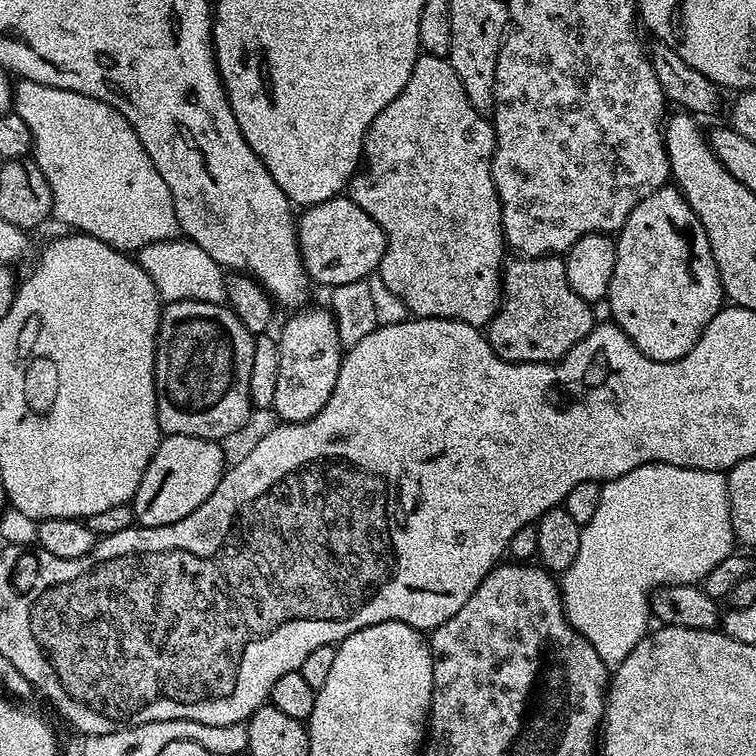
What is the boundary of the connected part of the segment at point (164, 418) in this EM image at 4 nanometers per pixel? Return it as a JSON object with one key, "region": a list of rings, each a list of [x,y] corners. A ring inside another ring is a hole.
{"region":[[[173,300],[163,305],[160,313],[160,333],[156,339],[156,413],[158,414],[158,422],[160,423],[160,431],[164,436],[193,436],[194,438],[206,438],[217,442],[224,442],[227,436],[232,436],[244,423],[248,420],[248,415],[254,412],[252,407],[252,399],[250,398],[250,369],[254,367],[254,336],[248,332],[247,327],[236,316],[232,308],[224,304],[211,304],[210,302],[194,302],[193,300]]]}

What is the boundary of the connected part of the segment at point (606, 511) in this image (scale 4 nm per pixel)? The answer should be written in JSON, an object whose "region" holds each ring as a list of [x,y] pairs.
{"region":[[[647,464],[630,470],[630,474],[622,474],[618,478],[600,484],[600,497],[598,498],[598,511],[590,522],[583,524],[580,530],[580,545],[578,556],[571,566],[561,575],[561,596],[564,602],[564,610],[572,627],[579,630],[582,635],[591,642],[599,657],[609,668],[615,668],[626,660],[626,655],[634,650],[634,646],[646,636],[650,630],[649,622],[652,622],[651,599],[652,593],[658,588],[666,588],[671,584],[699,585],[722,562],[722,558],[733,555],[732,544],[737,543],[737,538],[732,533],[730,522],[730,502],[728,501],[728,477],[722,472],[710,470],[694,470],[682,466],[670,466],[669,464]]]}

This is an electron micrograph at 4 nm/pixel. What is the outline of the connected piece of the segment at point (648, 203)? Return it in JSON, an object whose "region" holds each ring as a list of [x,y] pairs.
{"region":[[[665,186],[642,198],[642,202],[630,210],[630,218],[626,218],[615,241],[614,278],[610,278],[606,297],[606,305],[612,311],[611,319],[631,338],[634,346],[646,354],[646,358],[654,358],[658,362],[682,358],[698,342],[726,300],[710,238],[706,238],[706,230],[698,214],[694,214],[690,202],[686,202],[679,188]]]}

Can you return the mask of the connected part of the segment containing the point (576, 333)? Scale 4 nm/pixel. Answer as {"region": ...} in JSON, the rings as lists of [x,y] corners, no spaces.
{"region":[[[559,255],[512,259],[502,269],[502,307],[486,328],[490,346],[506,362],[555,364],[590,334],[593,305],[574,294]]]}

